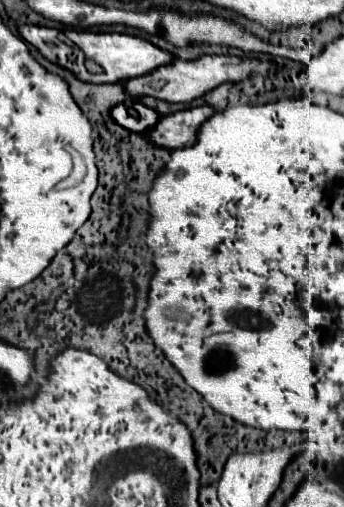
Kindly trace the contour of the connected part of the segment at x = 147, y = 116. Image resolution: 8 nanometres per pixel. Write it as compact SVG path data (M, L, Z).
M134 99L118 103L112 109L112 117L116 119L116 123L120 123L122 127L126 127L128 131L134 131L134 133L150 131L160 119L160 115L154 109L146 107L140 101L134 101Z

